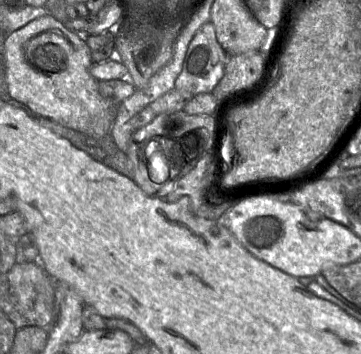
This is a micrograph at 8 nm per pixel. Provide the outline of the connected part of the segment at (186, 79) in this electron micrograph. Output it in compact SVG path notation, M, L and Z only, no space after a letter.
M213 23L203 24L188 46L175 90L211 93L222 79L227 61L228 53L218 42Z

